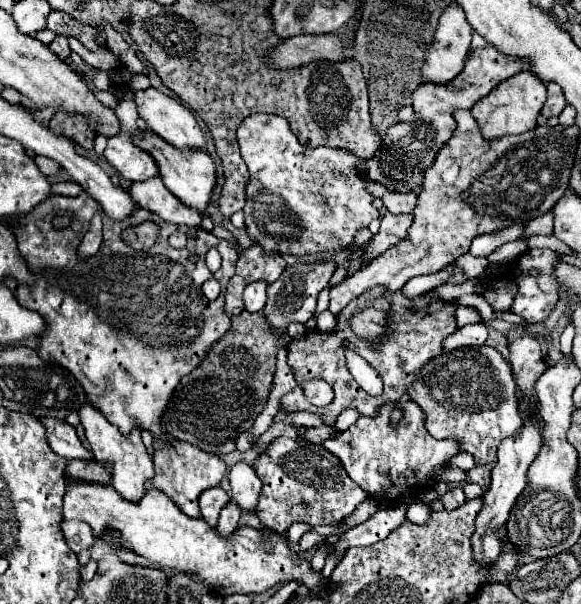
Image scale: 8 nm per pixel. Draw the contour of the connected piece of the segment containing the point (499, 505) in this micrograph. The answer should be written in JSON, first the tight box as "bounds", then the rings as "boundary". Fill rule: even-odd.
{"bounds":[473,418,541,564],"boundary":[[[529,418],[519,434],[513,434],[511,438],[505,438],[501,444],[499,444],[499,450],[497,450],[497,462],[491,470],[491,486],[489,490],[483,494],[483,510],[479,512],[477,520],[475,520],[475,526],[477,526],[477,532],[473,536],[473,552],[475,552],[475,560],[483,562],[483,564],[493,564],[501,552],[501,542],[495,538],[495,532],[499,526],[505,526],[507,518],[509,518],[509,510],[511,506],[515,504],[517,496],[523,492],[525,488],[525,472],[529,468],[529,464],[535,460],[535,456],[539,454],[539,448],[541,448],[541,426],[539,422],[535,422],[535,418]]]}

